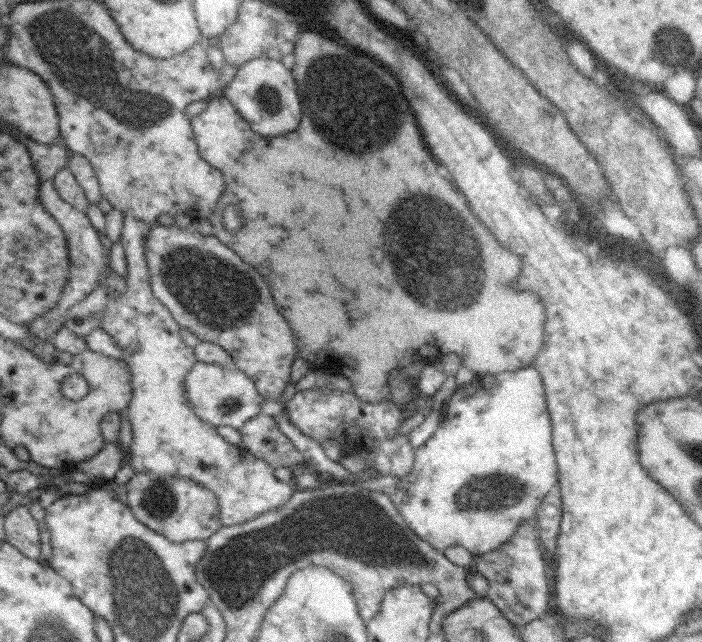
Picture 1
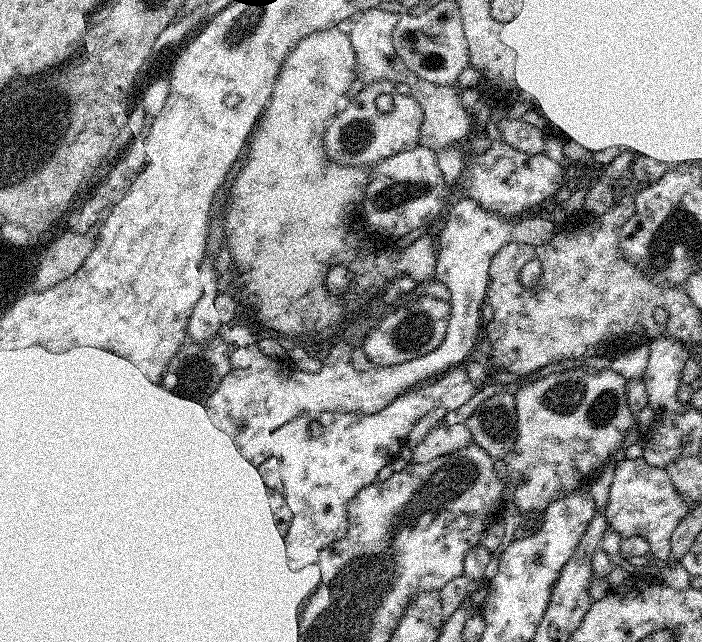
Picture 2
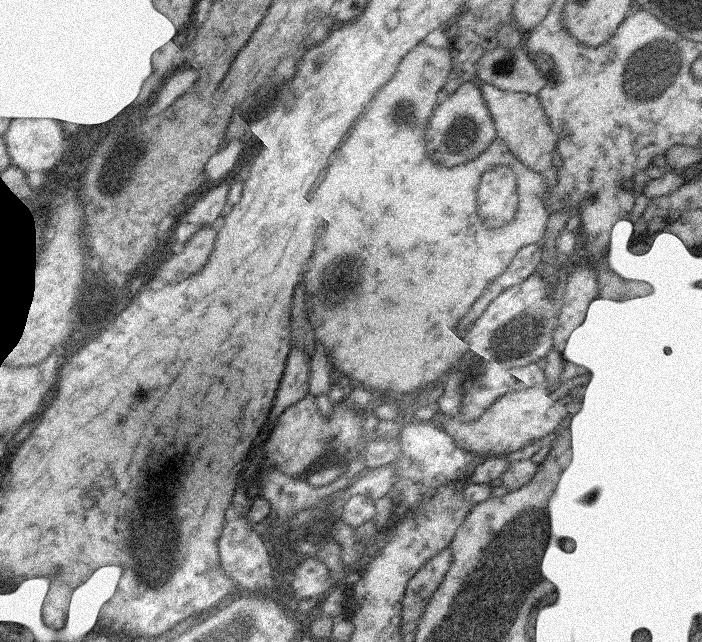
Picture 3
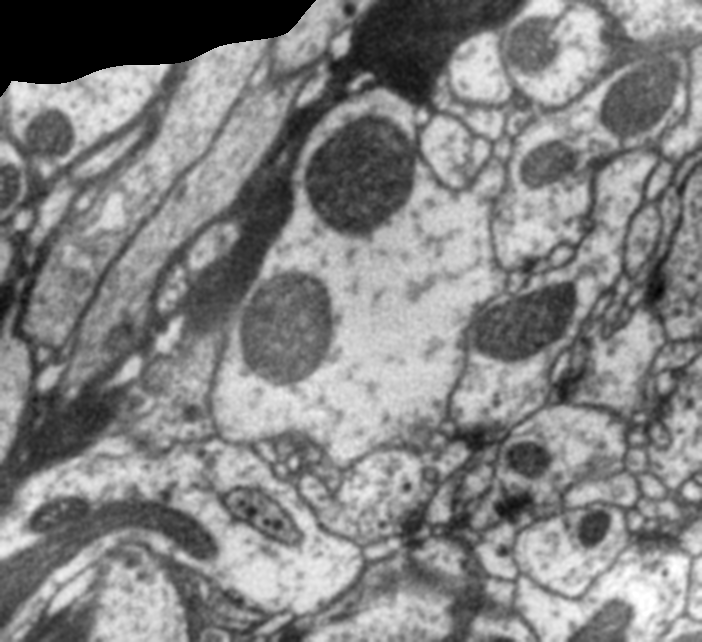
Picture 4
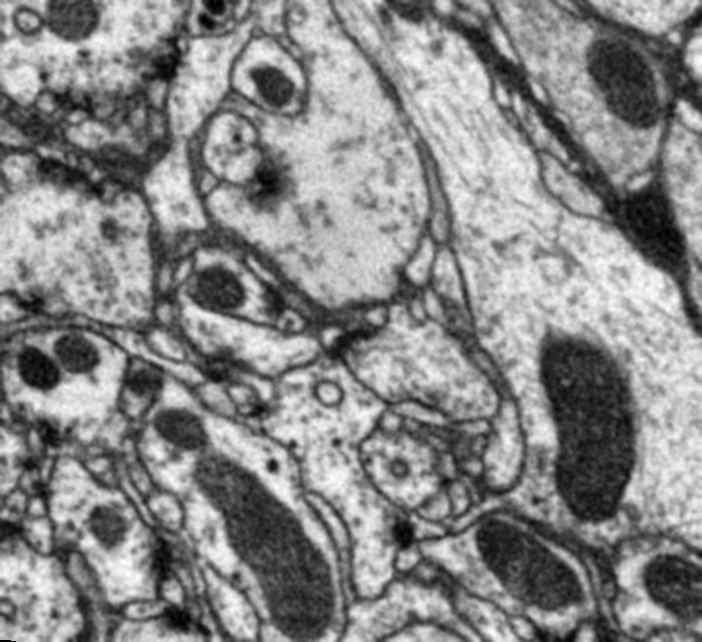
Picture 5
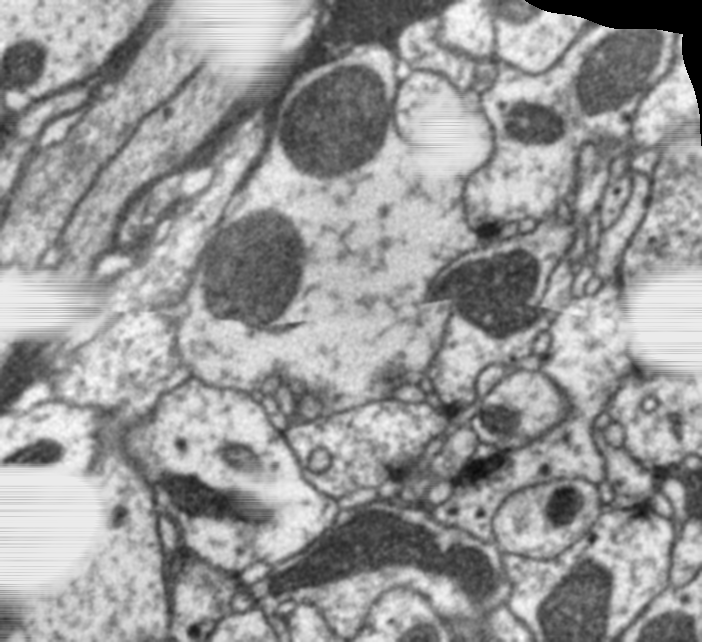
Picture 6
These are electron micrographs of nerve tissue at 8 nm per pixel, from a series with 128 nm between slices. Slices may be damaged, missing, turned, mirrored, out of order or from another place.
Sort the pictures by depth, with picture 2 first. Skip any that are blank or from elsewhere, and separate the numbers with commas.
2, 5, 3, 1, 6, 4

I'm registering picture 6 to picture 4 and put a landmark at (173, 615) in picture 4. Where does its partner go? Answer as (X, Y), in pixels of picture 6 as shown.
(148, 562)

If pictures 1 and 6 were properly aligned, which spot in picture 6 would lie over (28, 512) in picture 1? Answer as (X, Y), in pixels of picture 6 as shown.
(692, 525)

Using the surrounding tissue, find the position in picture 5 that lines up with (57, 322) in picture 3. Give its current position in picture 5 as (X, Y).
(690, 249)

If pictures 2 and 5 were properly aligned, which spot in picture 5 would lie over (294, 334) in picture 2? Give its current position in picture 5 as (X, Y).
(348, 291)

